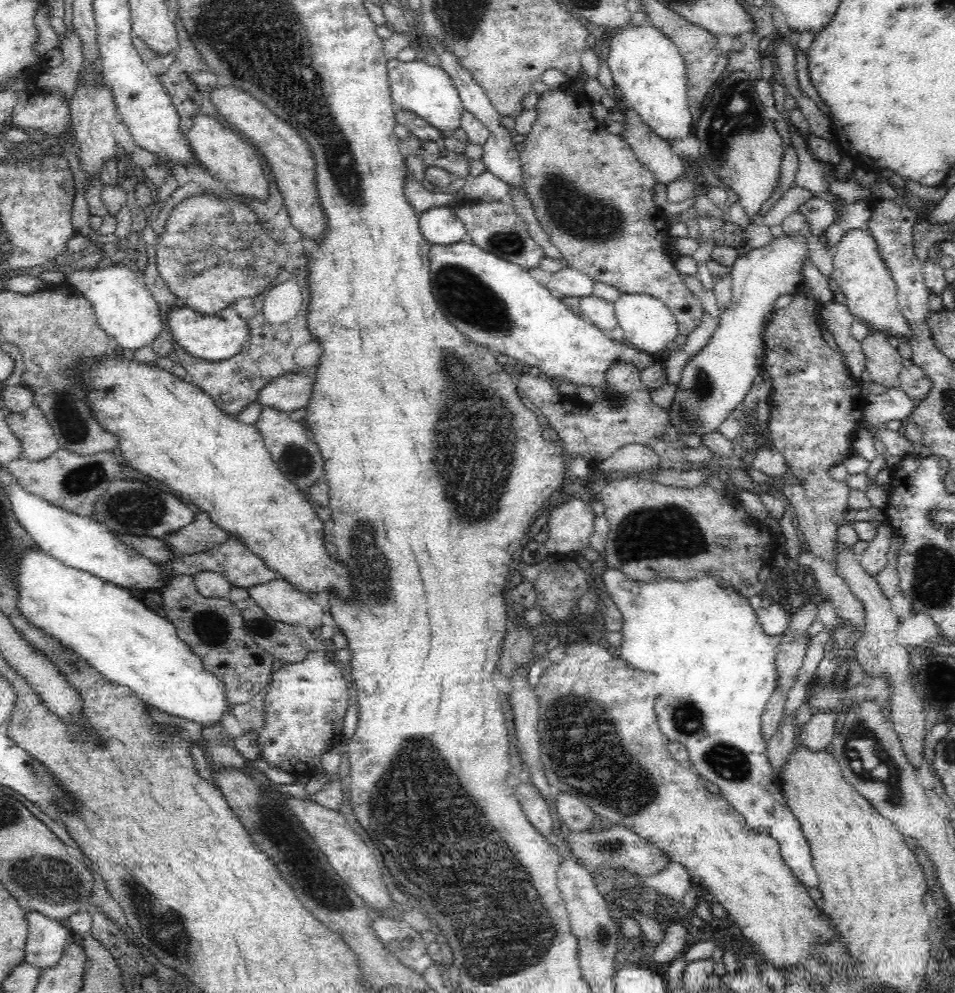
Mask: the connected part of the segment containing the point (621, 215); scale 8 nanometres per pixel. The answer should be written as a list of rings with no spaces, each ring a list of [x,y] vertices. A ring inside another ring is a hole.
[[[545,90],[544,94],[539,95],[539,100],[536,103],[535,109],[538,116],[536,116],[536,122],[534,122],[532,130],[527,134],[523,142],[524,148],[520,155],[524,191],[533,205],[536,219],[541,224],[544,233],[550,238],[550,243],[560,251],[569,267],[580,270],[580,272],[590,276],[595,282],[599,281],[600,283],[612,286],[620,292],[637,295],[647,294],[661,300],[670,309],[674,318],[676,318],[678,333],[688,337],[696,326],[700,324],[704,310],[701,300],[686,287],[679,271],[676,269],[675,262],[678,256],[670,251],[672,237],[669,234],[669,224],[666,216],[659,210],[653,200],[653,188],[656,183],[654,182],[654,175],[638,160],[631,146],[624,139],[620,142],[618,135],[610,134],[607,130],[598,128],[599,122],[596,122],[596,119],[592,118],[592,114],[590,114],[590,104],[592,104],[592,101],[589,98],[580,98],[580,96],[582,94],[578,94],[578,92],[566,94],[566,92],[550,92],[550,90]]]

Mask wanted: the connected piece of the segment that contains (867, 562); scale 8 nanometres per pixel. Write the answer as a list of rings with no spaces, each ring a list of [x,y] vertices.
[[[882,523],[877,528],[876,536],[869,542],[866,550],[860,555],[859,563],[872,578],[886,566],[890,538],[894,534],[889,524]]]

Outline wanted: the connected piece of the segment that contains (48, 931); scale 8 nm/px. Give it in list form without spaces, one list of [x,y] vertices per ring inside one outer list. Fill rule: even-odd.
[[[26,910],[25,917],[28,923],[24,954],[25,962],[42,970],[58,965],[64,948],[71,941],[70,930],[59,921],[52,920],[40,912]]]

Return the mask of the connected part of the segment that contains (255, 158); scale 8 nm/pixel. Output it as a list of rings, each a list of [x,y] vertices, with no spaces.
[[[196,113],[191,118],[192,124],[184,134],[193,149],[199,164],[202,164],[210,175],[226,184],[226,188],[234,194],[257,206],[266,204],[268,197],[268,182],[263,172],[262,159],[257,149],[250,143],[244,142],[237,134],[224,127],[214,118]]]

